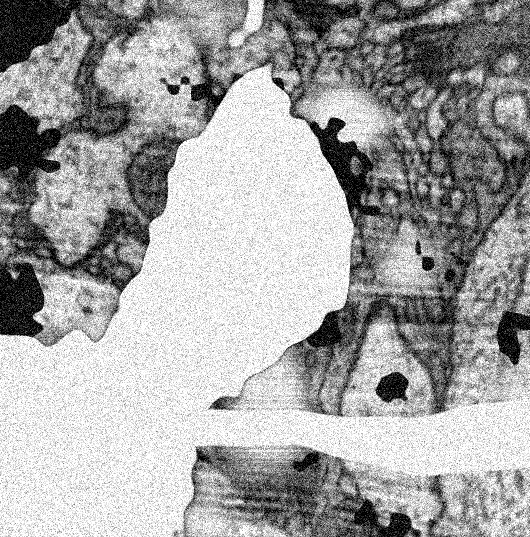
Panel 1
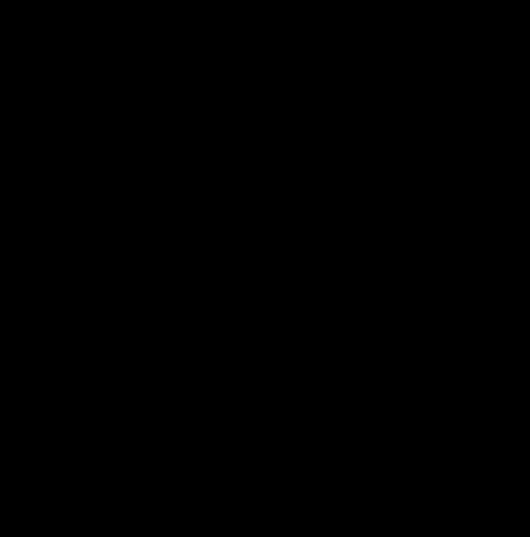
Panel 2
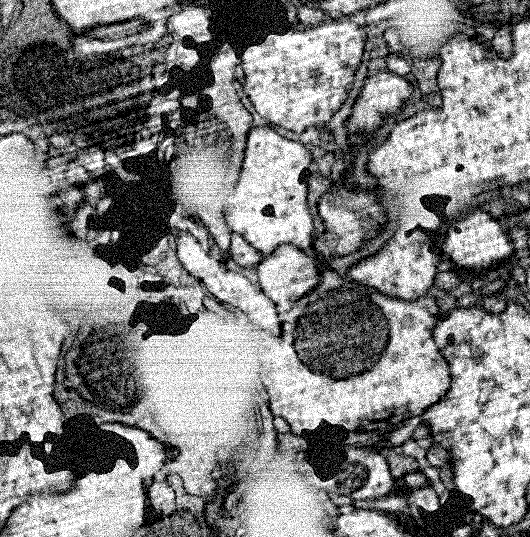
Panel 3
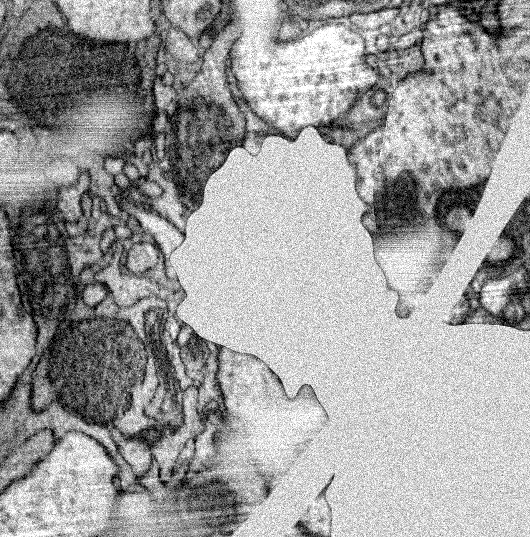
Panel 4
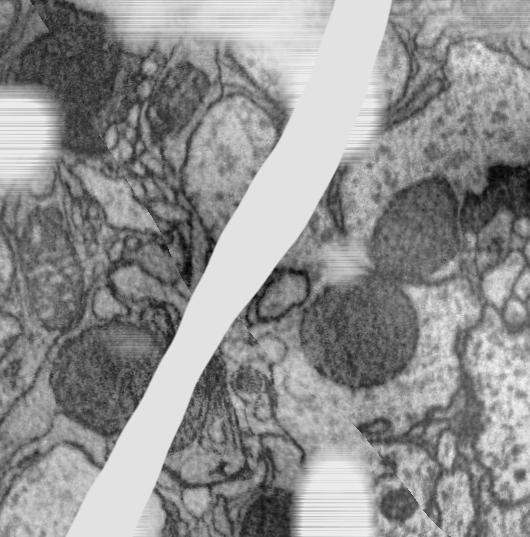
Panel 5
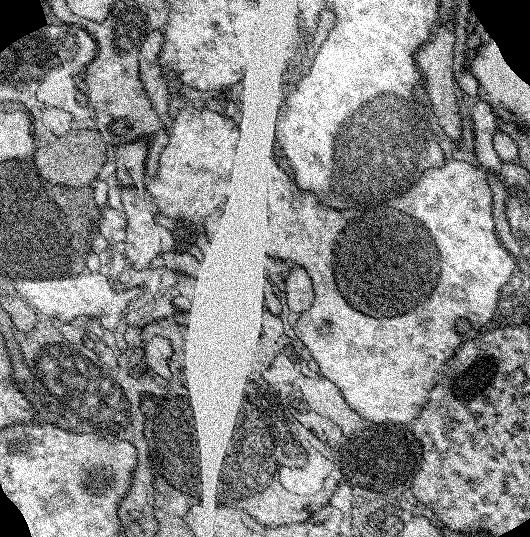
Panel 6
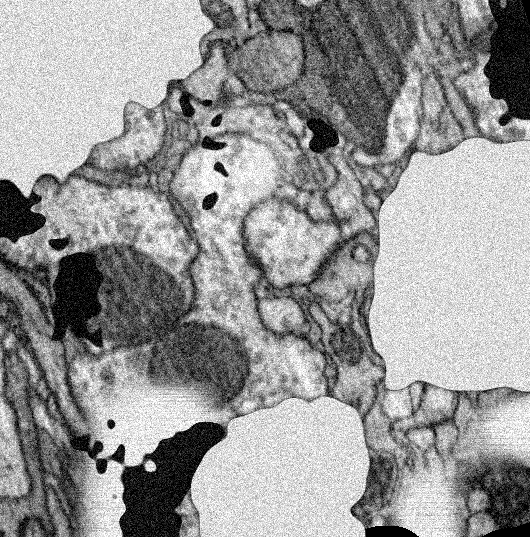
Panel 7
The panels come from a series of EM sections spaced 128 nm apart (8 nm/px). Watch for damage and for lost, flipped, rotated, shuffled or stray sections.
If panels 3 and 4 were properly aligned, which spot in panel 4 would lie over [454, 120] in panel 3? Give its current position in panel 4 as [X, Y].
[439, 90]

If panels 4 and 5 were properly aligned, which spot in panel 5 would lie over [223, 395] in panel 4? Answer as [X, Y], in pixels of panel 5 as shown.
[291, 419]

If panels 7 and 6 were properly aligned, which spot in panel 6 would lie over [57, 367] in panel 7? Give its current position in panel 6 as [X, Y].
[475, 153]

